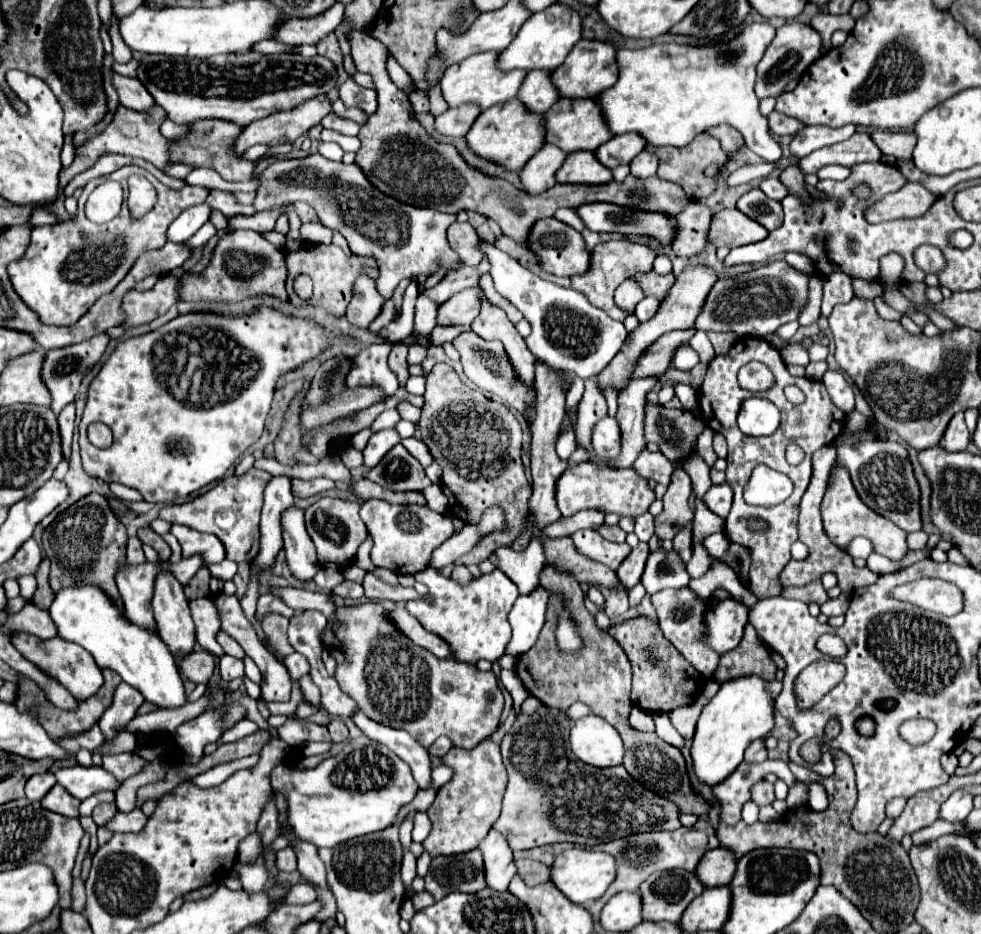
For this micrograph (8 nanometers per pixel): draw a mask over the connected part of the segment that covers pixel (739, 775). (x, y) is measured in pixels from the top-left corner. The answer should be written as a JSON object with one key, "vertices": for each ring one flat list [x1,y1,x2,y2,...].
{"vertices":[[766,760,760,764,742,762,734,770,734,774,728,776,726,782,720,782,720,786,714,786,714,796,722,804,722,814,720,814,722,822,730,826,740,822,742,804,750,798,750,788,758,780,762,780,768,772,778,774,778,778,782,778,788,784,788,788,792,788,798,782,798,778,788,770,786,762,780,762,780,760,778,762]]}

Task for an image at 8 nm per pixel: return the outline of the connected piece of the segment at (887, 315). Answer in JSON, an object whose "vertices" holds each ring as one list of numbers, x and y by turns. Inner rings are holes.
{"vertices":[[877,296,874,299,874,304,876,307,876,310,880,317,886,320,900,320,902,314,897,312,896,310,889,307,881,298,881,296]]}

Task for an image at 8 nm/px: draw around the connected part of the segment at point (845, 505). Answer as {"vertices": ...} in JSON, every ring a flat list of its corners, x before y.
{"vertices":[[838,468,834,472,834,482,832,486,826,490,824,494,824,500,822,500,822,506,820,506,820,514,822,514,822,526,824,526,824,532,828,534,828,538,840,548,846,552,848,544,852,542,852,538,856,536,864,536,868,540,872,540,874,548,878,554,898,562,906,556,908,552,908,546,906,546,906,532,900,530,894,522,890,522,888,518,876,514,874,510,870,510,856,494,852,482,850,482,850,476,848,472,842,468]]}

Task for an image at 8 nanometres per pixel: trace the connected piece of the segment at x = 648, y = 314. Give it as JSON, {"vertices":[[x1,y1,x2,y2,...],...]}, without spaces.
{"vertices":[[648,296,648,298,644,298,644,300,634,308,634,316,638,316,640,322,646,322,646,320,650,320,650,318,656,314,658,304,660,304,658,298,650,298,650,296]]}

